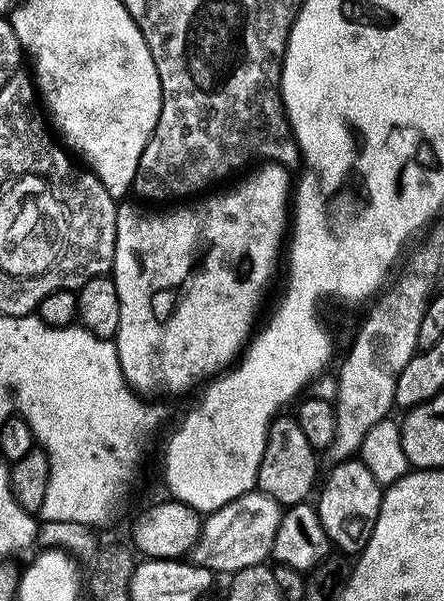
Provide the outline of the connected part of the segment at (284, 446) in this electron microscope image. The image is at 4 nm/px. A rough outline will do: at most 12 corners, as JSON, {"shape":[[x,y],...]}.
{"shape":[[294,414],[267,430],[255,478],[284,509],[312,498],[317,453]]}

